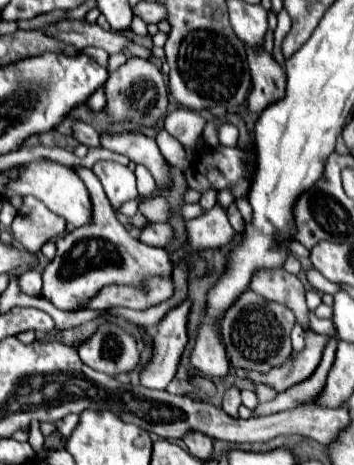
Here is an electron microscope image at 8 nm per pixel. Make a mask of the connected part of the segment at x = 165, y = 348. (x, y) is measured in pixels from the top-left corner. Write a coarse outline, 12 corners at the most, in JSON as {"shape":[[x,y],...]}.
{"shape":[[187,297],[157,323],[143,387],[165,391],[187,337]]}

